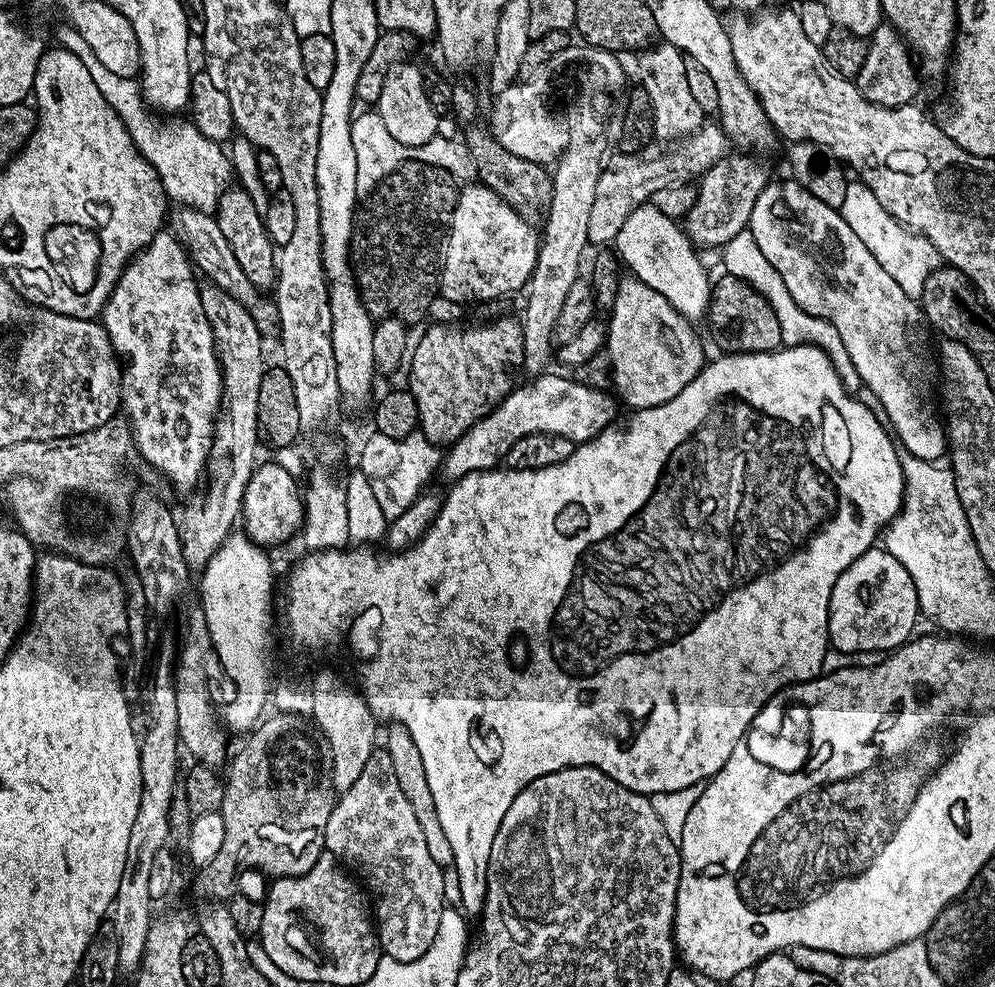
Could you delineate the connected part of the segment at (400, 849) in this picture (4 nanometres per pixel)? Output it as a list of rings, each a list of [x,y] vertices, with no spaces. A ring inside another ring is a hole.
[[[376,750],[363,767],[358,782],[350,790],[339,794],[324,827],[324,846],[338,857],[341,865],[356,868],[355,875],[374,897],[374,923],[383,955],[398,962],[414,962],[414,958],[422,958],[422,954],[430,950],[434,934],[438,934],[438,918],[442,918],[442,910],[446,907],[443,898],[444,869],[436,867],[434,858],[430,858],[422,826],[418,826],[413,808],[398,786],[398,777],[394,774],[394,765],[390,763],[388,752]]]

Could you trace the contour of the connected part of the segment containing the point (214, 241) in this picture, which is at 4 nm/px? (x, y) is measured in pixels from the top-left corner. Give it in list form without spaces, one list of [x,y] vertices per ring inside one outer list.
[[[180,206],[171,213],[170,228],[186,245],[193,265],[201,273],[203,273],[202,271],[208,272],[209,281],[220,288],[227,289],[234,298],[238,298],[238,302],[242,302],[248,307],[261,336],[275,337],[280,331],[280,319],[275,303],[271,299],[263,300],[260,297],[263,295],[253,288],[252,283],[246,278],[246,274],[242,274],[242,266],[238,266],[238,258],[234,258],[234,250],[230,250],[230,242],[226,242],[226,237],[222,235],[222,229],[218,227],[215,215],[200,213],[196,208]]]

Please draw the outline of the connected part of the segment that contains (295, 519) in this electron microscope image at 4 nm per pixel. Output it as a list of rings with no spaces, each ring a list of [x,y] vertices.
[[[275,462],[261,463],[252,473],[244,495],[242,528],[255,544],[280,544],[301,531],[304,523],[304,496],[301,481]]]

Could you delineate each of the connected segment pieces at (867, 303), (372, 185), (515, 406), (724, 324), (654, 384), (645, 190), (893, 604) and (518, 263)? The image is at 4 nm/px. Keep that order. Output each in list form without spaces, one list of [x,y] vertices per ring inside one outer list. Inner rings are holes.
[[[787,179],[781,184],[769,182],[762,194],[758,194],[747,231],[754,234],[754,242],[758,242],[758,250],[766,254],[770,266],[782,274],[782,282],[790,289],[790,298],[794,298],[806,314],[828,320],[830,326],[838,330],[838,338],[842,338],[842,346],[846,346],[850,362],[854,362],[854,370],[858,370],[861,385],[876,398],[886,420],[888,415],[887,423],[899,447],[914,458],[939,461],[939,456],[946,452],[945,425],[928,401],[932,396],[932,376],[928,373],[929,329],[919,303],[882,270],[878,258],[866,250],[862,238],[854,234],[851,223],[844,221],[837,209],[818,202],[818,198],[795,179]]]
[[[366,110],[366,113],[357,113],[353,117],[351,132],[354,149],[358,158],[359,168],[359,191],[364,194],[375,191],[378,184],[397,169],[400,164],[407,162],[417,162],[444,168],[448,166],[448,160],[456,160],[458,164],[457,181],[472,182],[477,179],[477,167],[471,156],[471,152],[463,139],[456,136],[447,136],[438,134],[434,138],[436,144],[428,148],[427,144],[420,147],[408,147],[404,143],[398,142],[396,138],[391,137],[390,130],[387,130],[385,122],[382,120],[379,111]],[[446,140],[446,144],[444,141]]]
[[[551,374],[539,375],[534,384],[521,383],[513,387],[512,393],[500,404],[497,404],[487,416],[483,416],[466,434],[462,434],[455,444],[447,449],[443,457],[442,475],[448,482],[461,480],[466,474],[475,472],[491,472],[503,461],[504,455],[518,442],[518,438],[526,438],[534,434],[550,434],[551,436],[561,436],[570,438],[577,442],[593,440],[601,430],[609,428],[617,419],[616,404],[618,400],[611,391],[603,388],[591,388],[585,384],[580,384],[571,375],[550,376]]]
[[[727,274],[721,277],[712,284],[712,301],[706,313],[706,325],[712,331],[719,351],[724,354],[776,351],[782,345],[782,326],[778,326],[778,314],[774,314],[770,302],[745,280]]]
[[[628,274],[617,286],[617,298],[613,304],[610,315],[606,320],[608,326],[608,343],[606,351],[612,359],[612,379],[614,392],[621,401],[629,404],[629,409],[653,408],[662,406],[670,402],[701,372],[706,365],[706,355],[704,348],[700,345],[700,340],[696,337],[693,325],[658,290],[650,290],[641,280]]]
[[[706,122],[688,136],[677,140],[654,140],[632,154],[613,153],[596,185],[595,200],[588,219],[588,241],[594,246],[613,243],[623,222],[637,203],[645,203],[654,192],[702,176],[714,162],[727,155],[730,141],[716,122]]]
[[[873,546],[834,582],[828,607],[828,638],[831,647],[838,652],[888,654],[908,643],[919,616],[918,594],[910,574],[906,574],[906,566],[883,547]]]
[[[472,182],[456,197],[456,209],[452,215],[452,227],[448,229],[446,247],[442,252],[440,269],[441,297],[456,304],[468,304],[471,300],[496,300],[507,292],[516,292],[528,284],[539,256],[541,233],[520,217],[494,190],[480,182]]]

